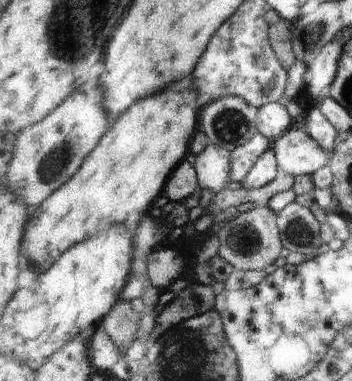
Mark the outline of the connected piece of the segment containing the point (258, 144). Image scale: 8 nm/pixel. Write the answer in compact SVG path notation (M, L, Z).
M260 132L246 145L237 147L232 152L232 183L242 183L246 180L259 159L272 147L274 140Z

